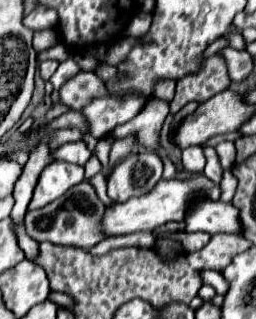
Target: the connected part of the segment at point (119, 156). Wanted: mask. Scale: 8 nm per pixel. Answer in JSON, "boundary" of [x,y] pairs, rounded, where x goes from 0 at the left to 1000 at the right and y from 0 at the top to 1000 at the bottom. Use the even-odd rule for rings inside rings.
{"boundary":[[[520,423],[445,442],[426,486],[426,511],[410,533],[414,545],[430,549],[453,511],[492,495],[516,476],[531,445],[531,429]]]}

